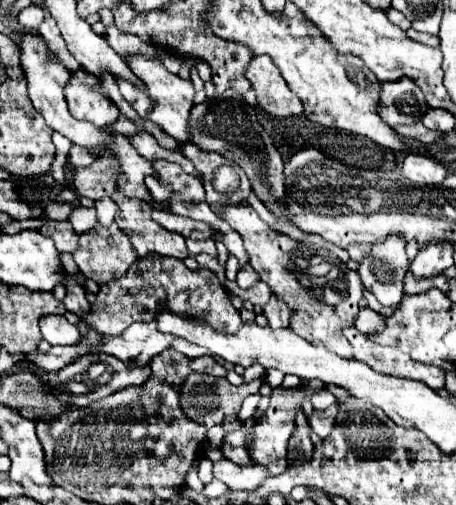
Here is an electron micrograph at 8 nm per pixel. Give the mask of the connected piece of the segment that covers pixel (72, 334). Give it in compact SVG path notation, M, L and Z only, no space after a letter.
M62 315L42 317L40 331L50 345L76 345L80 341L80 329L68 323Z

